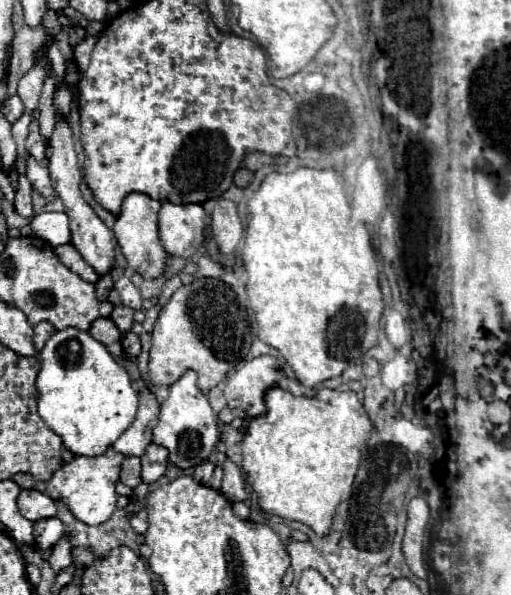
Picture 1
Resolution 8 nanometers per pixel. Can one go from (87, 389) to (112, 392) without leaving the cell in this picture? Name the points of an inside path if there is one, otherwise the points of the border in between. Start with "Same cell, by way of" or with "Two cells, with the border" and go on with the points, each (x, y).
Same cell, by way of (101, 395)

